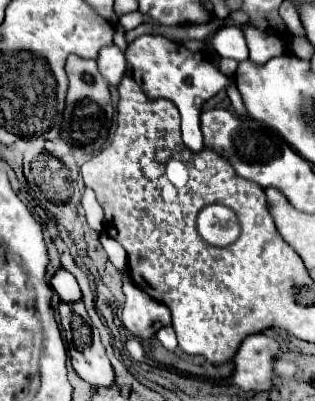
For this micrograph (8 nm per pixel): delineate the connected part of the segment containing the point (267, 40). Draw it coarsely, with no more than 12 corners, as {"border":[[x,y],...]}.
{"border":[[226,18],[223,26],[239,26],[249,46],[249,60],[265,64],[287,52],[287,42],[265,36],[247,24]]}

